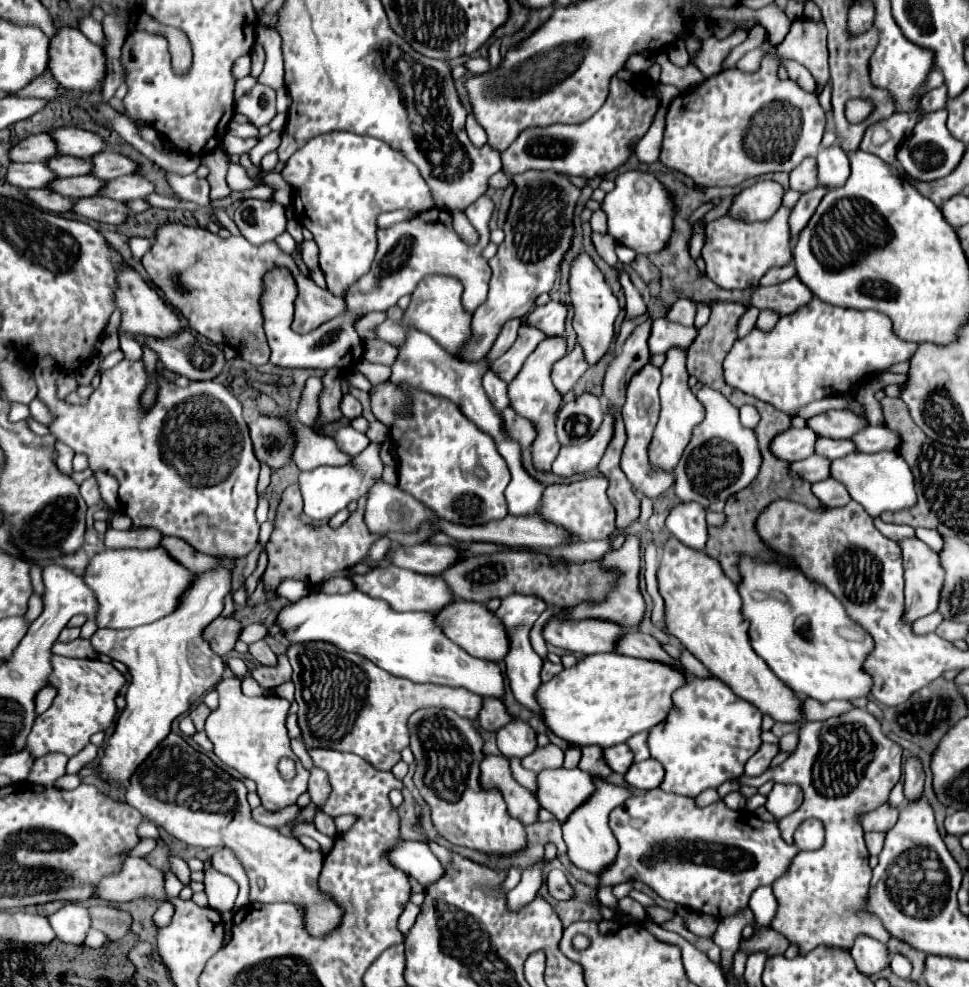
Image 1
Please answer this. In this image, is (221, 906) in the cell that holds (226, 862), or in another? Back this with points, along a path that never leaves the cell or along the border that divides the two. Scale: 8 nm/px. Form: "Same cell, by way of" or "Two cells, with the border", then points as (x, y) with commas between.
Two cells, with the border (212, 867), (215, 870), (221, 872), (221, 874), (226, 874), (227, 876), (230, 876), (237, 883), (238, 895), (235, 901), (234, 909)

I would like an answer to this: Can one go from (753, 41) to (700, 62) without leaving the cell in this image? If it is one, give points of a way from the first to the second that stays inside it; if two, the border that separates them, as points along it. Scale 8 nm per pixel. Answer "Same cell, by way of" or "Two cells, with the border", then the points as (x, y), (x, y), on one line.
Two cells, with the border (722, 69), (722, 65), (724, 64), (724, 61), (727, 59), (727, 56), (739, 44), (742, 44), (747, 39), (748, 32)

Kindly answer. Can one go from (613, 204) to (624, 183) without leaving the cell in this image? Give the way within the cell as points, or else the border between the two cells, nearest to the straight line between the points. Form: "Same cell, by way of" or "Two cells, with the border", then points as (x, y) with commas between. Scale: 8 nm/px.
Same cell, by way of (620, 194)

